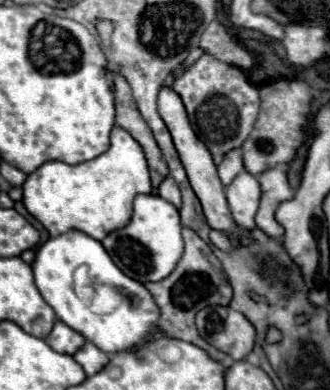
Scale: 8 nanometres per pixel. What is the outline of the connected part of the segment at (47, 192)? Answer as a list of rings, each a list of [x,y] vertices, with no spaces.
[[[113,127],[111,147],[103,155],[79,165],[47,161],[33,171],[23,185],[23,203],[27,211],[43,223],[51,237],[77,229],[101,241],[107,233],[123,229],[129,223],[133,199],[141,193],[151,193],[149,167],[143,149],[125,129]]]

